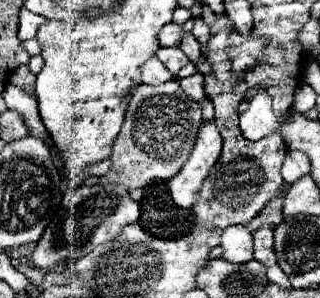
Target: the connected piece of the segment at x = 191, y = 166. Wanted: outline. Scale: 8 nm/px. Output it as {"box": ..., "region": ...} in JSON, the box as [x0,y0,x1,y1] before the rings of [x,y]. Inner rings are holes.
{"box":[168,120,222,208],"region":[[[204,120],[198,130],[198,138],[190,152],[190,158],[186,160],[182,170],[168,180],[170,196],[176,206],[190,208],[198,200],[202,182],[208,176],[210,168],[216,164],[220,150],[222,150],[222,136],[216,128],[216,122]]]}

